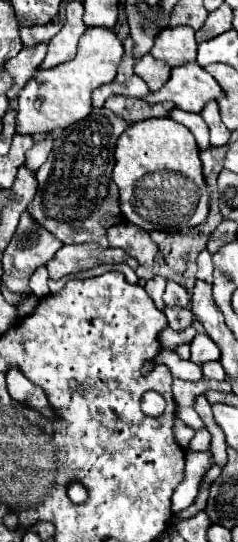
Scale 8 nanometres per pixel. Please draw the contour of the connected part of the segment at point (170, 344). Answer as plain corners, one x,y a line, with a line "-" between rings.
168,327
168,329
164,329
164,335
160,337
160,341
162,341
164,349
176,351
176,347
180,347
180,345
190,345
194,337
196,337
196,329
194,327
188,327
184,331
172,331

